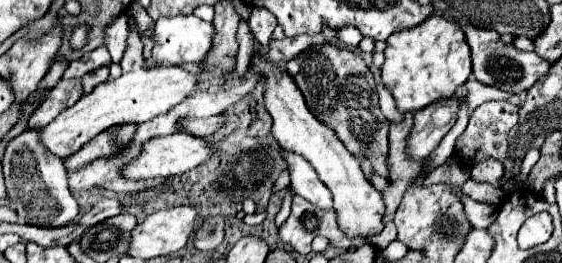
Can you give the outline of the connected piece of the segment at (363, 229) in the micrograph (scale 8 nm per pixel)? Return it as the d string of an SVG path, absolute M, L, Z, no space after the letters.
M254 55L252 67L260 71L266 77L266 109L274 119L272 135L286 151L296 151L296 155L302 155L318 173L322 183L332 191L334 195L334 211L338 215L338 225L346 235L374 235L382 229L382 215L384 215L384 197L380 191L374 189L374 185L364 177L364 173L358 169L358 159L352 155L336 137L336 133L320 123L306 107L306 101L296 87L294 79L274 67L272 63L260 59Z

